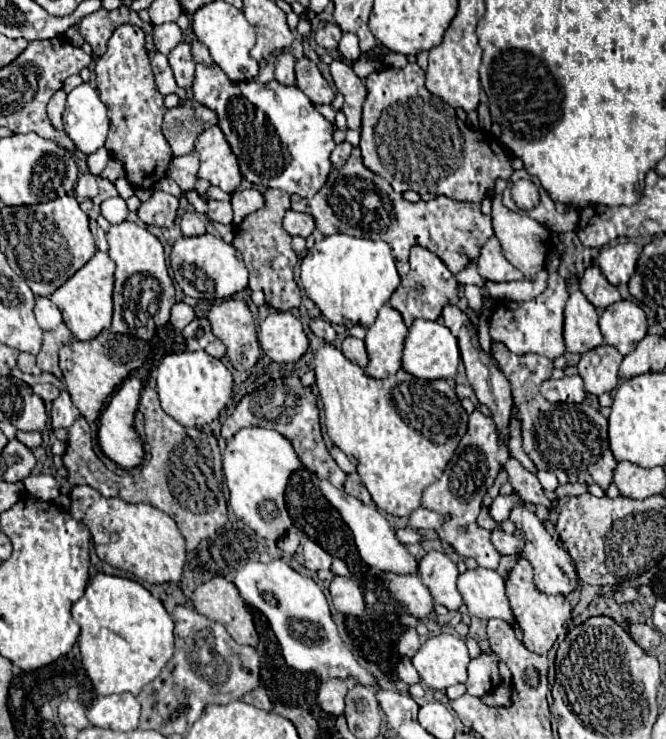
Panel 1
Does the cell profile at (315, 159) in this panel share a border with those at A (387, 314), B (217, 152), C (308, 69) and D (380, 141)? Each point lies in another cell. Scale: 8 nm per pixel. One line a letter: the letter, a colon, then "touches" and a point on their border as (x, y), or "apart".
A: apart
B: touches (231, 150)
C: touches (305, 94)
D: apart

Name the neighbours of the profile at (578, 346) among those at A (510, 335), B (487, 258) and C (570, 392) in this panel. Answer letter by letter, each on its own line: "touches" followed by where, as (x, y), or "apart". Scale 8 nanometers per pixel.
A: touches (563, 325)
B: apart
C: apart

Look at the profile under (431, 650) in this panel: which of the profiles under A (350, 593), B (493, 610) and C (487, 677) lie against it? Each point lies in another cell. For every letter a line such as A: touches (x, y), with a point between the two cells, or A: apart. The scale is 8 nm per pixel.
A: apart
B: apart
C: touches (466, 670)

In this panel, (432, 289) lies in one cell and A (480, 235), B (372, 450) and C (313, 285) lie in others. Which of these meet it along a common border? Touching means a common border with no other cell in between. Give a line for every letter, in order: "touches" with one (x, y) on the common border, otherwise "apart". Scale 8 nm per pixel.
A: touches (432, 253)
B: apart
C: touches (394, 290)

